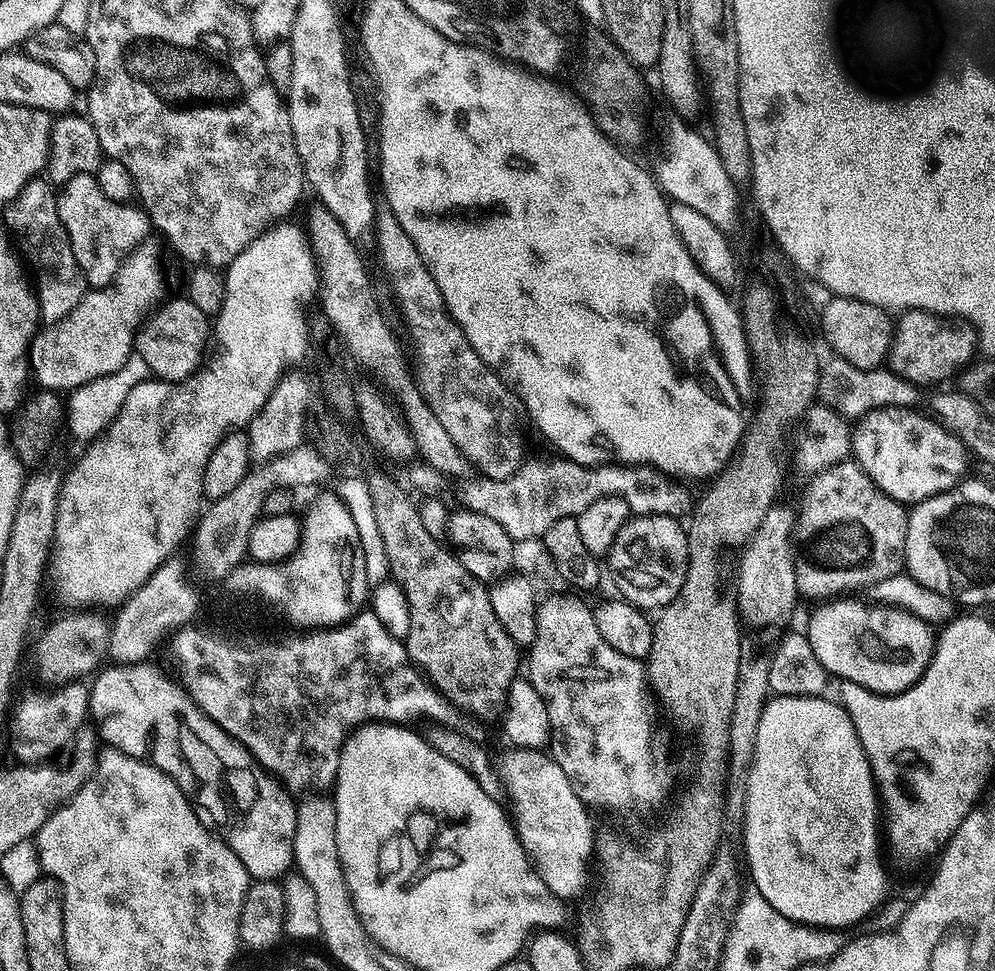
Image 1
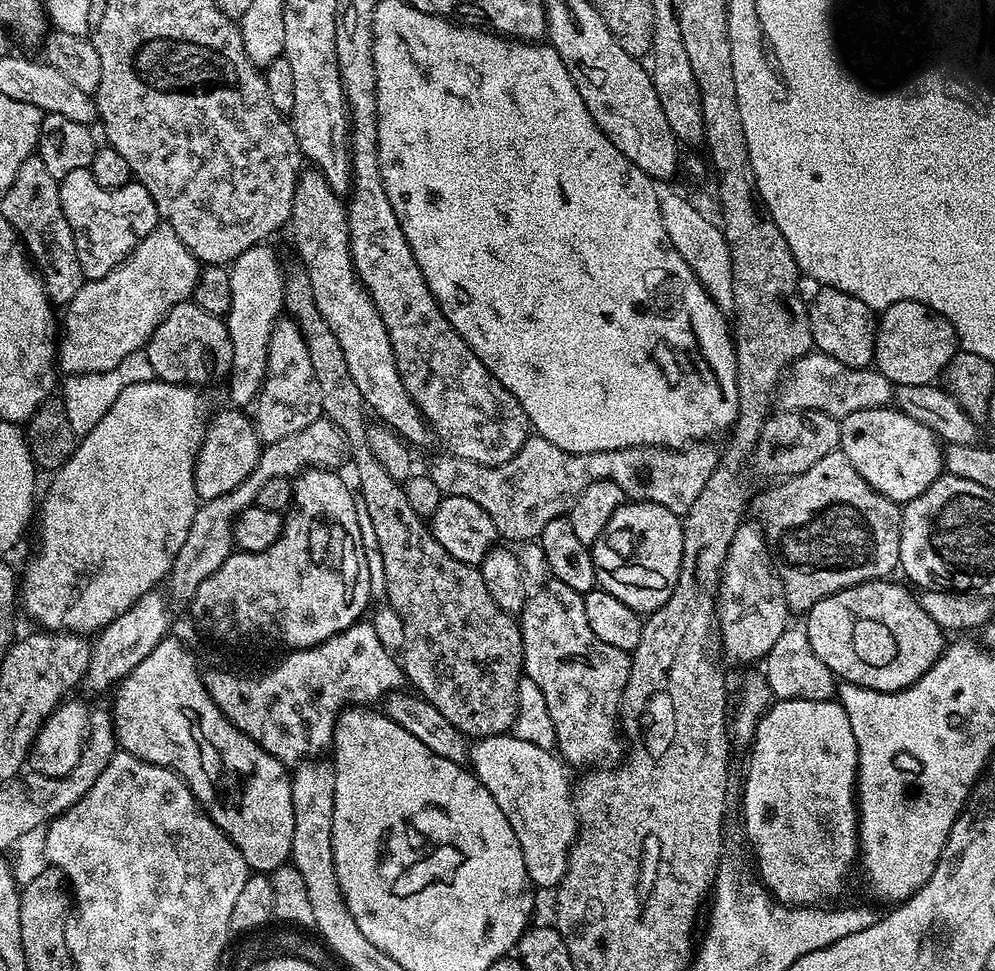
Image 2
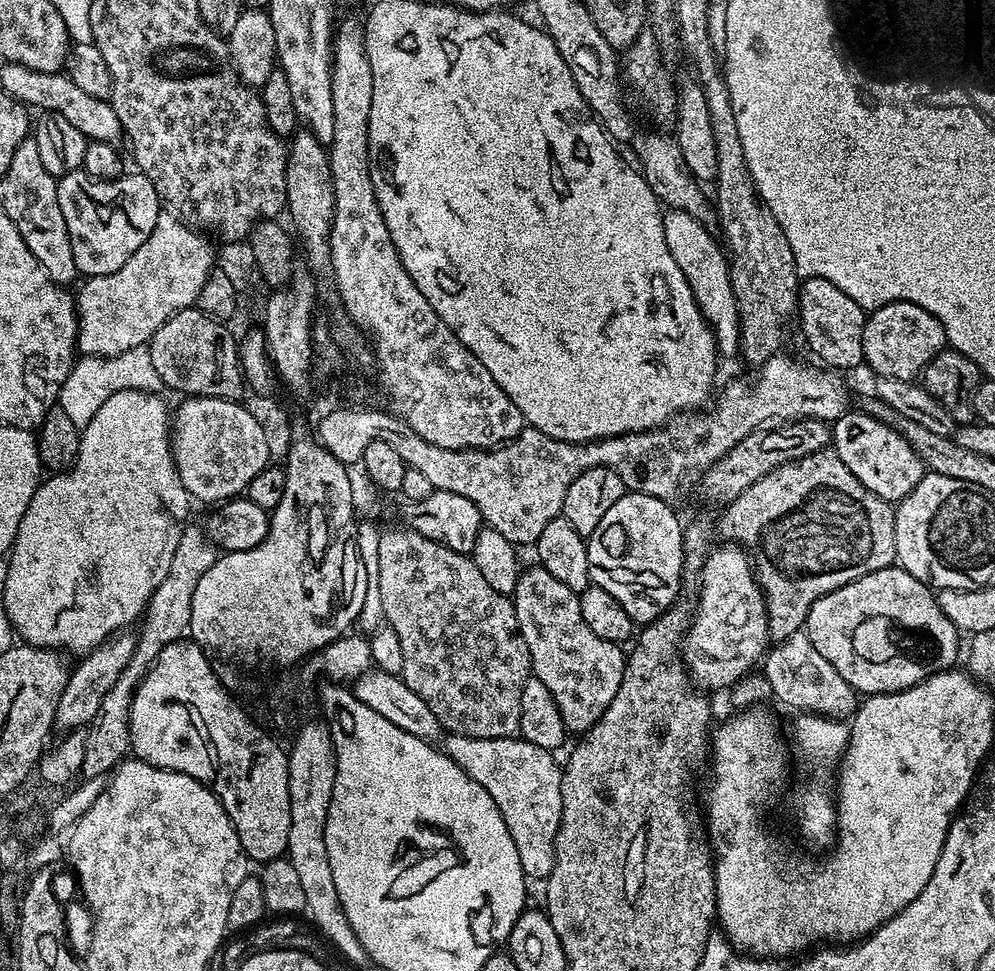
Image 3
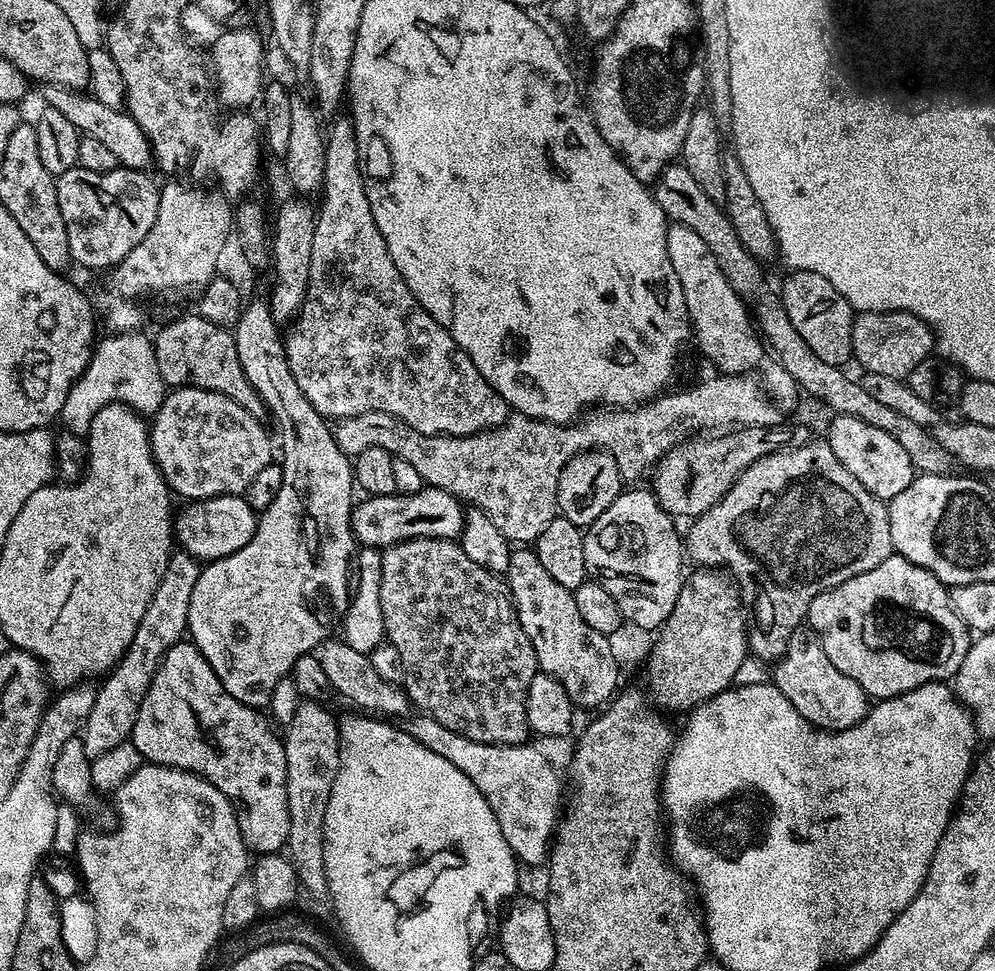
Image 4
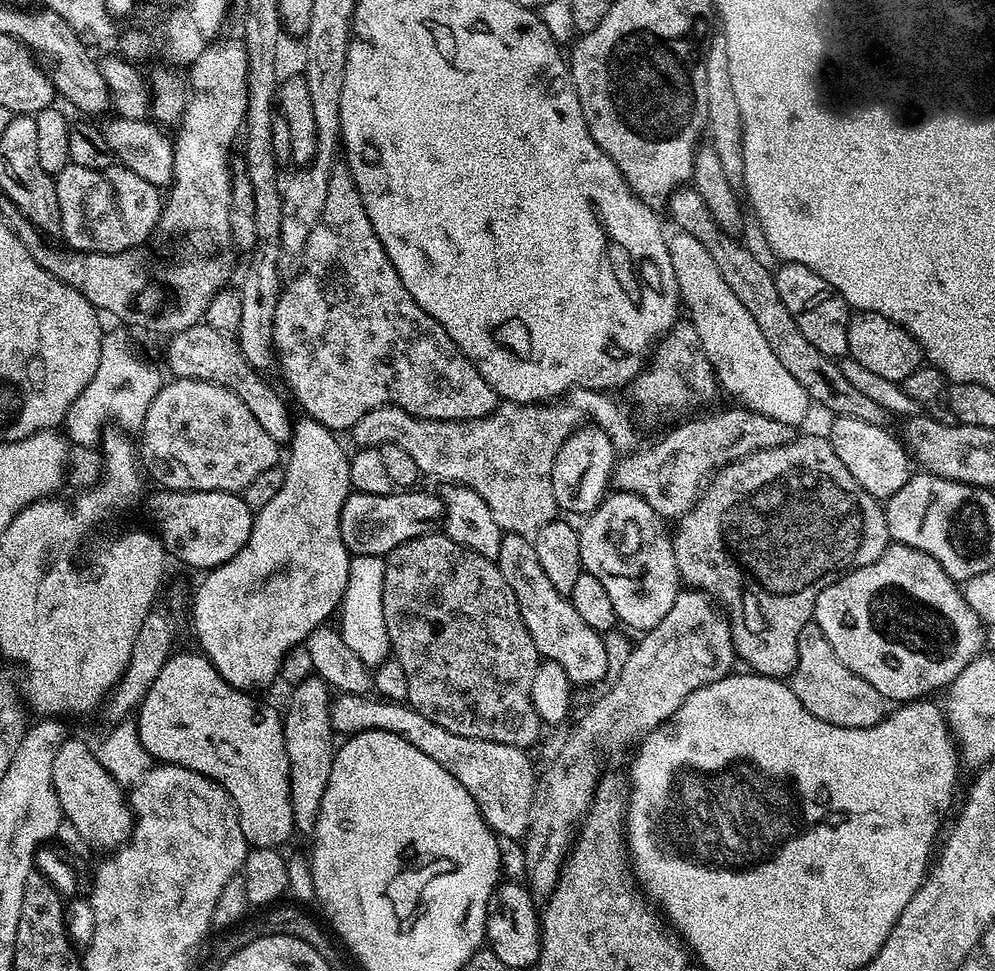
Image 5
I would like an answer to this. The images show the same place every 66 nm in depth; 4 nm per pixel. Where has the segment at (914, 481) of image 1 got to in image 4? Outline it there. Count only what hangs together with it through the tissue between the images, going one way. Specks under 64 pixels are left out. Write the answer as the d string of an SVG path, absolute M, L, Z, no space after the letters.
M833 415L831 419L826 435L830 450L834 450L838 462L842 462L842 466L846 466L846 470L850 470L850 474L854 474L854 478L858 478L858 482L870 490L870 494L887 502L910 486L914 475L910 454L906 454L906 449L895 438L878 430L878 426L869 426L858 418Z

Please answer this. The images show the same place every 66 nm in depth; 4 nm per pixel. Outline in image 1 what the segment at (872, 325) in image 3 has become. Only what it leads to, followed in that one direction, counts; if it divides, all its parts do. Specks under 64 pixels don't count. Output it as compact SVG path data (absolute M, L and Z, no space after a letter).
M910 308L895 317L886 364L894 375L901 376L906 382L938 386L952 371L963 369L973 359L972 351L975 353L977 348L976 333L971 324L936 316L921 308Z

